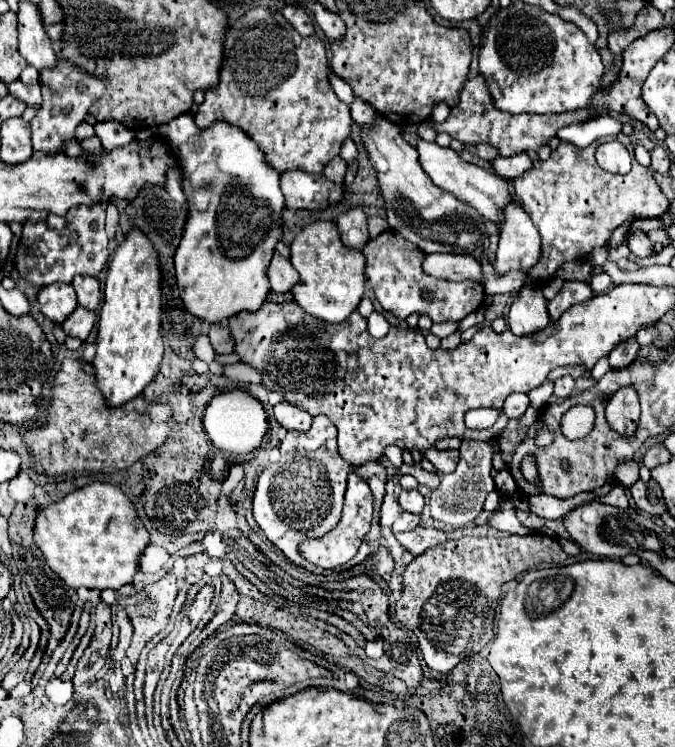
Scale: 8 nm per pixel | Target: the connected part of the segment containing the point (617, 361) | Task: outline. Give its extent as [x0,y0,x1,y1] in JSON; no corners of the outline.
[609,344,637,368]

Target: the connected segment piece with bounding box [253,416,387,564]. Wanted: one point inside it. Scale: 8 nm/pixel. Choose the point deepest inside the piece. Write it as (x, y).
(300, 497)

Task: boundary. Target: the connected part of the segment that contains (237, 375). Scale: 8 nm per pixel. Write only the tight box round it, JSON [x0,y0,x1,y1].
[225,362,263,384]

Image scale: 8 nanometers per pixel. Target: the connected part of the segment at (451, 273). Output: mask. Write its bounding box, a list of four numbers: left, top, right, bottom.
[423,254,481,280]

